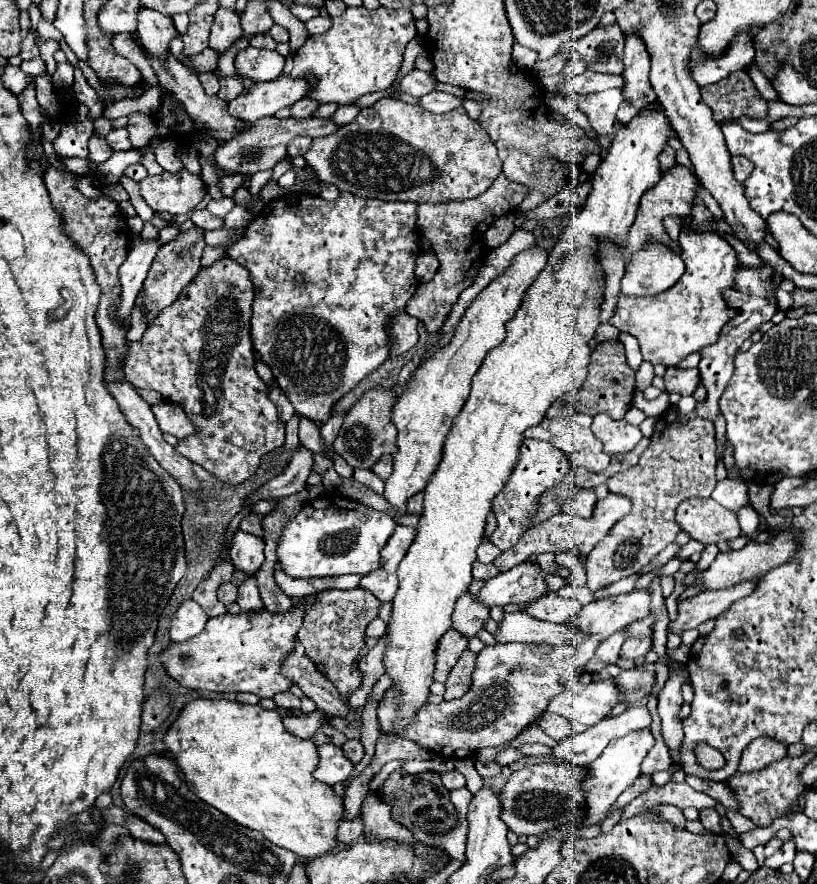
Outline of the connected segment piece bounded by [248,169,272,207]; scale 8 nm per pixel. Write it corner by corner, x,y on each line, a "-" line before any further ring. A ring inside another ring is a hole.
268,169
268,171
258,171
258,173
254,173
254,175
250,177
250,187
248,187
248,189
250,189
250,193
260,201
260,207
264,205
264,201
258,197
258,191
260,191
260,187
266,185
270,179
272,179
272,169

